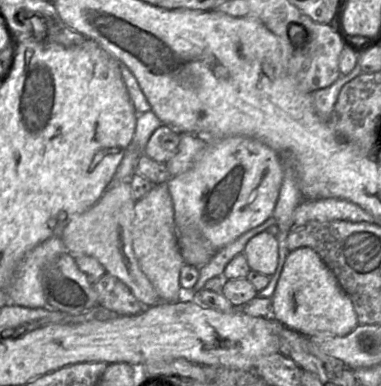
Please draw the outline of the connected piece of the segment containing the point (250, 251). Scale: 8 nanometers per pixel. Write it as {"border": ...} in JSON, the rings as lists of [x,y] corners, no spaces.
{"border":[[[263,231],[251,238],[243,251],[249,267],[271,277],[278,266],[279,245],[276,236]]]}

